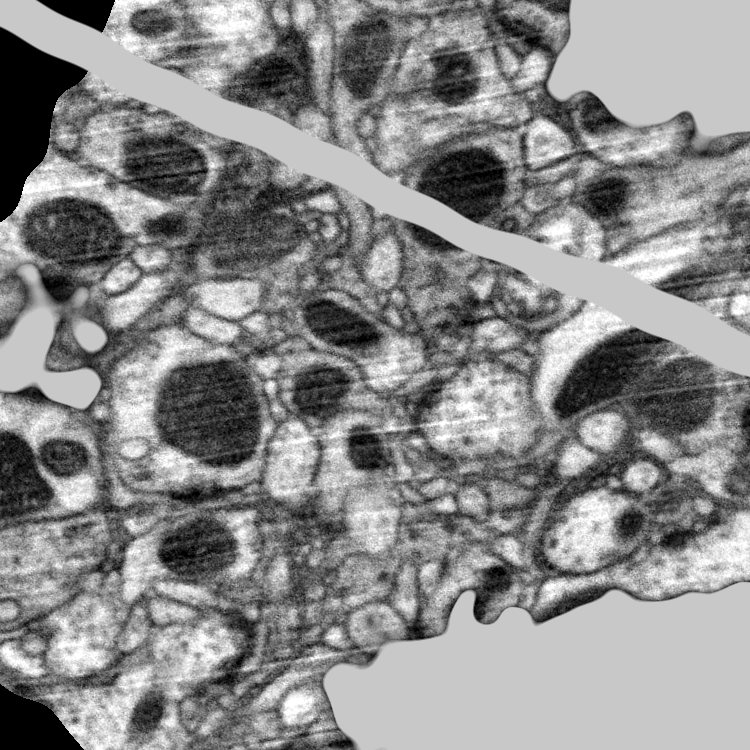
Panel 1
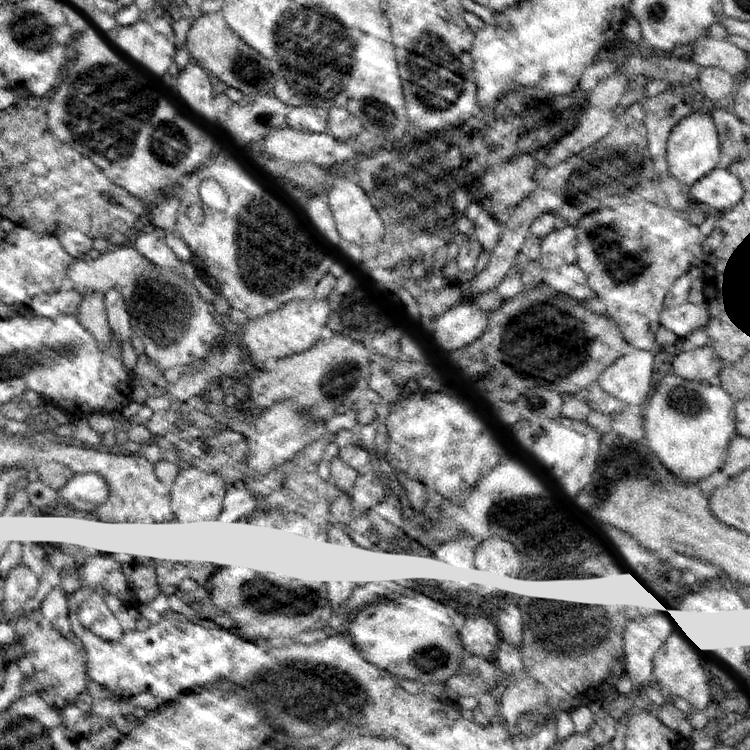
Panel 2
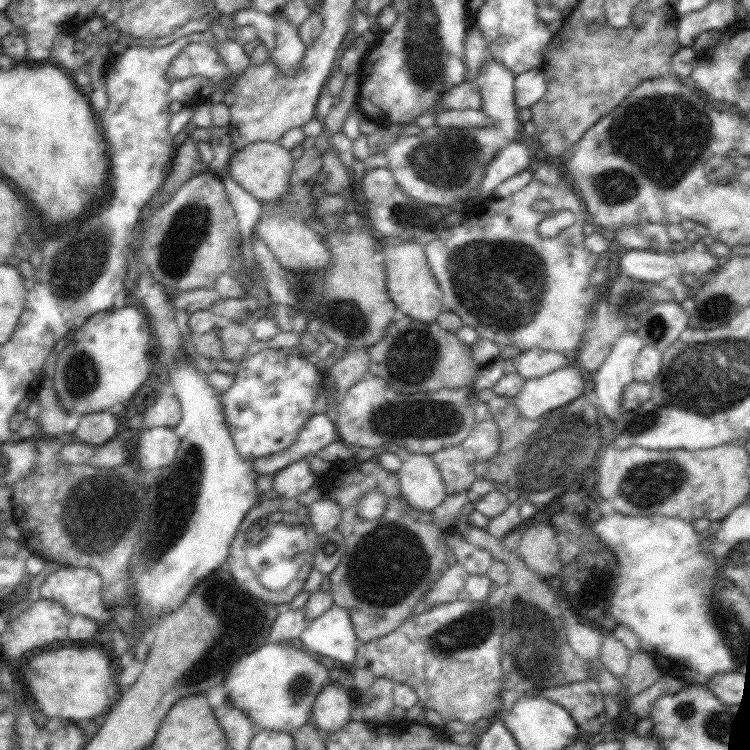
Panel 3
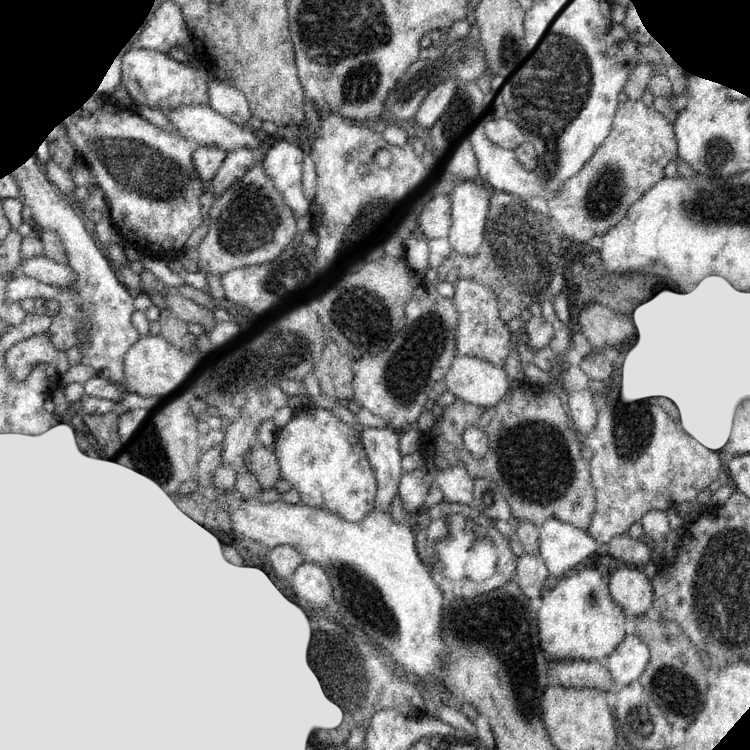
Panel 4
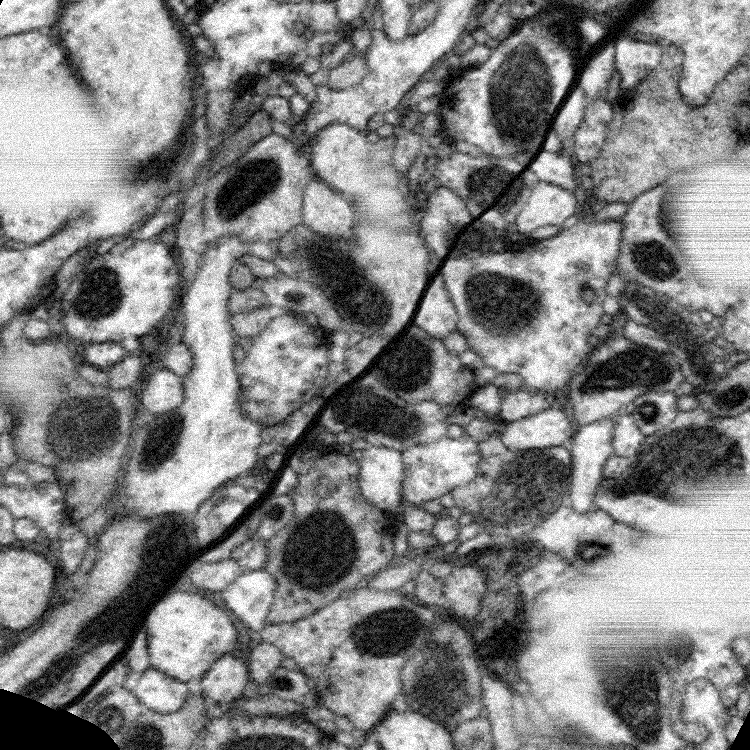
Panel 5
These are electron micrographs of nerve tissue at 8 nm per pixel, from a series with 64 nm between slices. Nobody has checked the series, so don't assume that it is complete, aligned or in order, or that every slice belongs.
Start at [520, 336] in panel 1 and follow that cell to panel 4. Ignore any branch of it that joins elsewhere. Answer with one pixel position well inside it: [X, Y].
[413, 486]

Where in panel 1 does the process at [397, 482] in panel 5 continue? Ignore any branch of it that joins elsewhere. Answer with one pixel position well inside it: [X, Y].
[383, 270]

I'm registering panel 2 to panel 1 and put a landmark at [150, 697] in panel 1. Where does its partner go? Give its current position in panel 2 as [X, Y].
[12, 361]

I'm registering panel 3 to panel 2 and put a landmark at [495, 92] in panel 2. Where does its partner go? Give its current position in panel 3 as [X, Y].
[625, 538]

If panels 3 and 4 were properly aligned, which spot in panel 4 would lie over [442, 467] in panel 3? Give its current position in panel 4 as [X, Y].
[477, 357]

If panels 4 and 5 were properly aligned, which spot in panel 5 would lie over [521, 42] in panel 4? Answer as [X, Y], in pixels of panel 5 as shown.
[734, 410]

